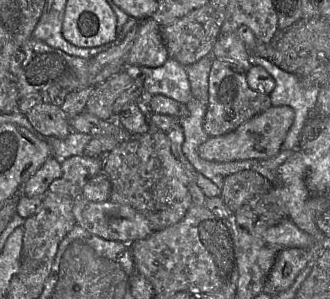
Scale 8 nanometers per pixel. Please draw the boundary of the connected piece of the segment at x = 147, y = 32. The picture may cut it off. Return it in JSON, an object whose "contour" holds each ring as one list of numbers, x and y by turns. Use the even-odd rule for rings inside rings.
{"contour":[[151,17,139,21,137,36,126,58,126,67,158,67,166,62,168,52,161,36,161,26]]}

